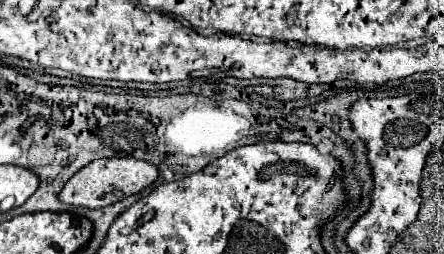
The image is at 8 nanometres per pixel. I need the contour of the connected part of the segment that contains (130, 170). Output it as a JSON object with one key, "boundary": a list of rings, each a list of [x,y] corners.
{"boundary":[[[108,158],[108,160],[94,160],[82,170],[78,170],[62,188],[60,200],[72,206],[84,206],[84,208],[102,208],[110,206],[126,196],[138,194],[144,188],[148,188],[158,178],[158,168],[144,160],[134,158]]]}

